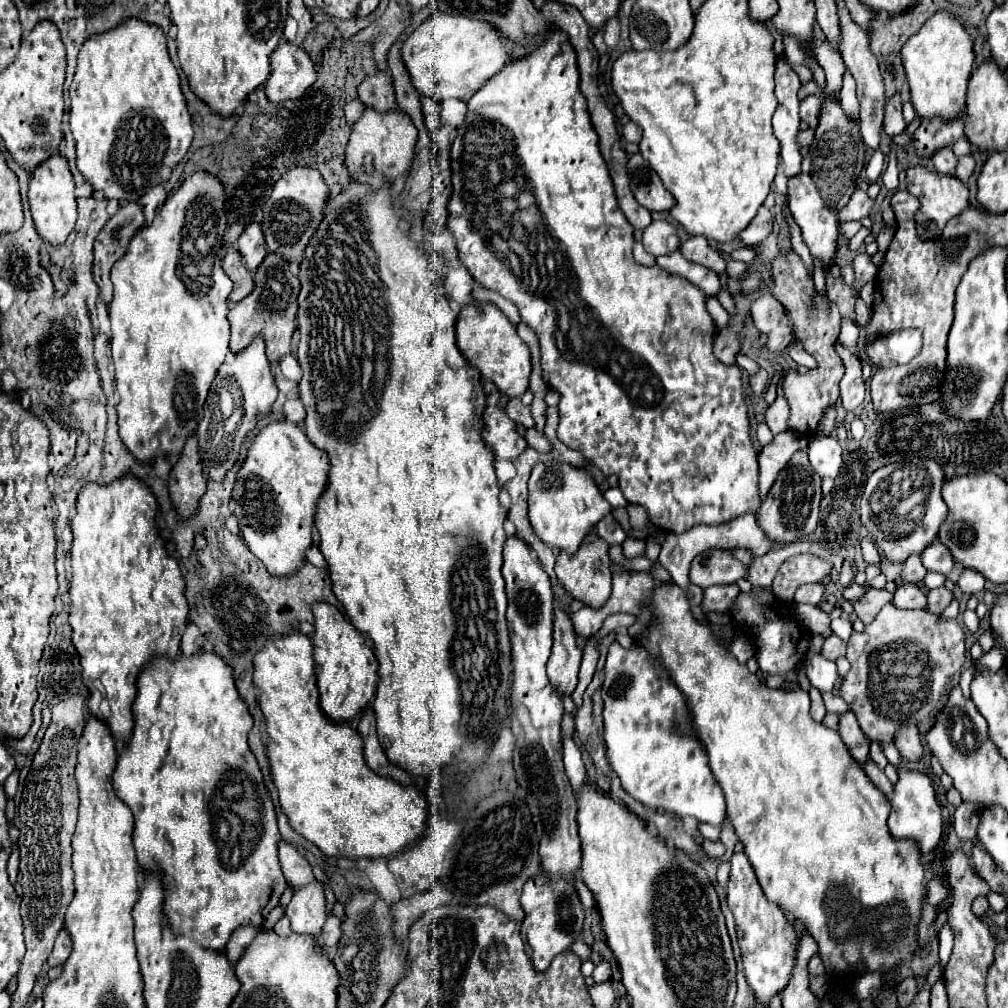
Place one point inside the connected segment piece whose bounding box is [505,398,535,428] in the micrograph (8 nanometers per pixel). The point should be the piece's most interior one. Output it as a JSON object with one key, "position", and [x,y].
{"position":[519,413]}

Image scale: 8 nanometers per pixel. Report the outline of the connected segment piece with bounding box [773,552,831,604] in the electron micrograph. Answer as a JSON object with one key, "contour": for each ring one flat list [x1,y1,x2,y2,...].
{"contour":[[809,552,797,554,781,564,773,580,773,594,781,604,793,604,793,594,801,584,825,582,829,576,831,576,831,562,821,560]]}

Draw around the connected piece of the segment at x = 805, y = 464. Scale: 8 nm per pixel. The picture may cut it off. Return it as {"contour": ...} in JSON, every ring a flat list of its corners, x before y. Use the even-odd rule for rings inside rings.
{"contour":[[799,450,793,454,793,458,787,462,787,466,779,472,775,484,771,486,769,494,761,502,761,508,757,512,759,526,763,526,765,534,773,542,797,542,813,534,819,520,819,502,821,502,821,478,813,472,807,450]]}

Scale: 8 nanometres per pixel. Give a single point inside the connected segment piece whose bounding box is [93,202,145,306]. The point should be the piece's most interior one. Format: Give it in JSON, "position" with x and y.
{"position":[111,244]}

